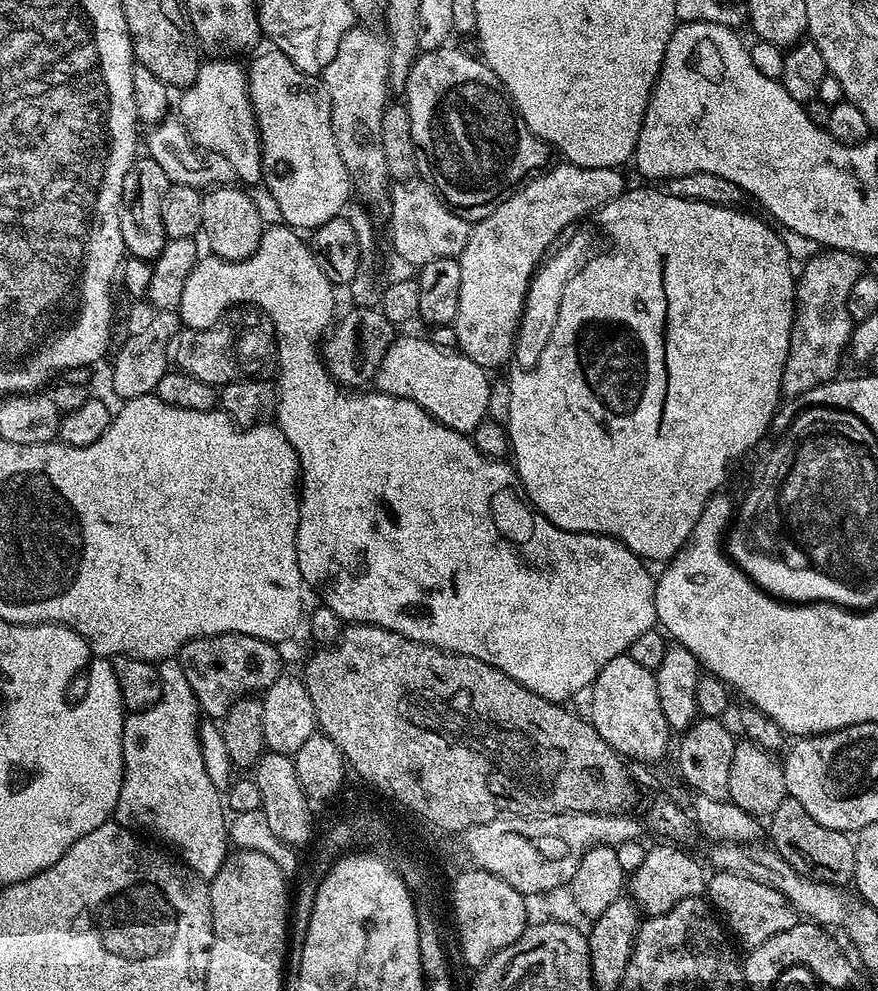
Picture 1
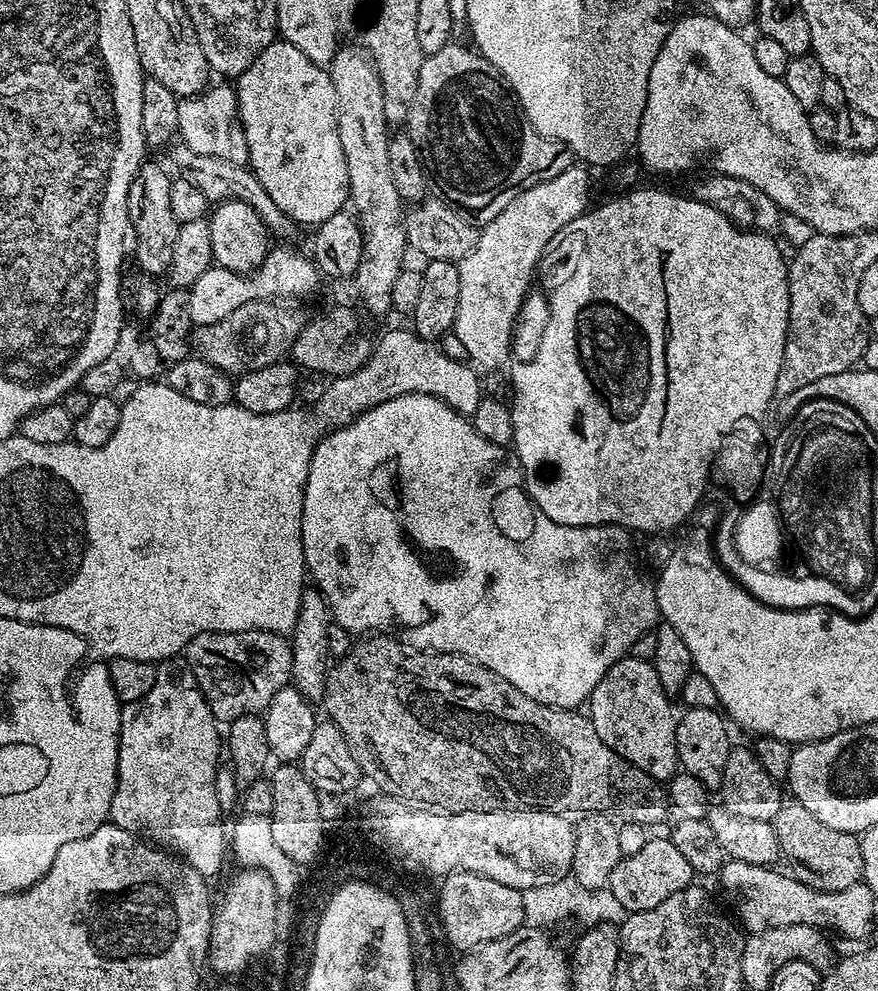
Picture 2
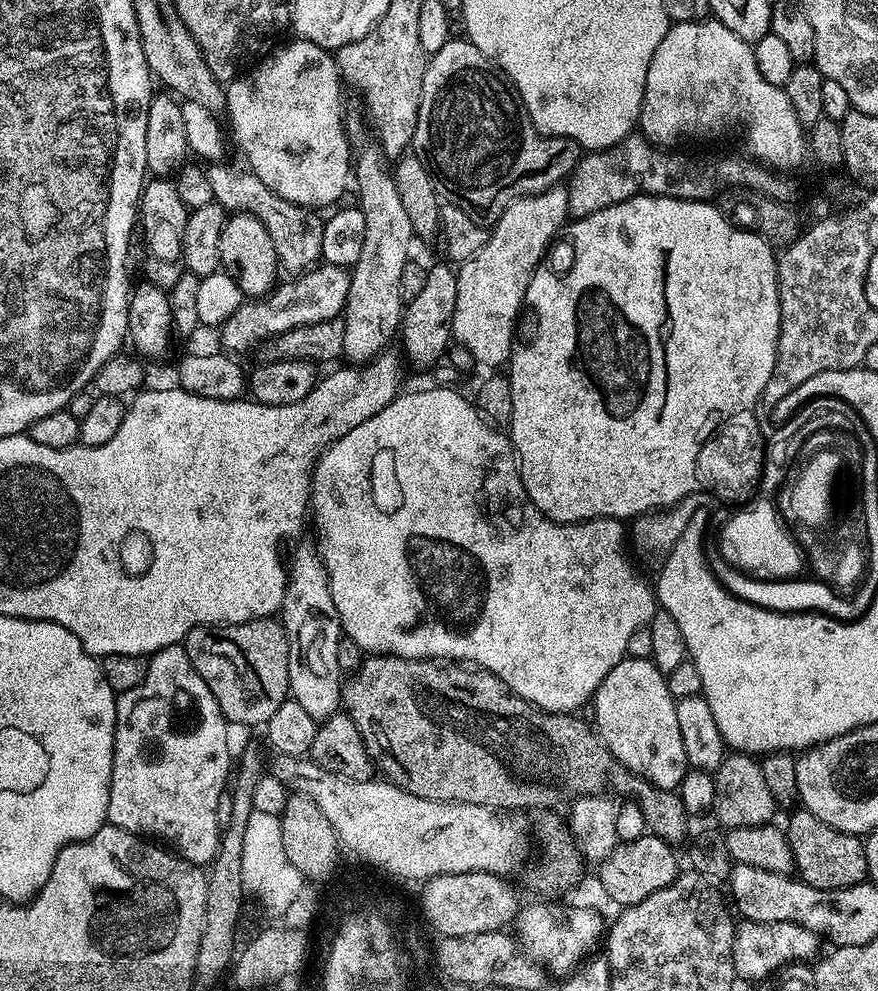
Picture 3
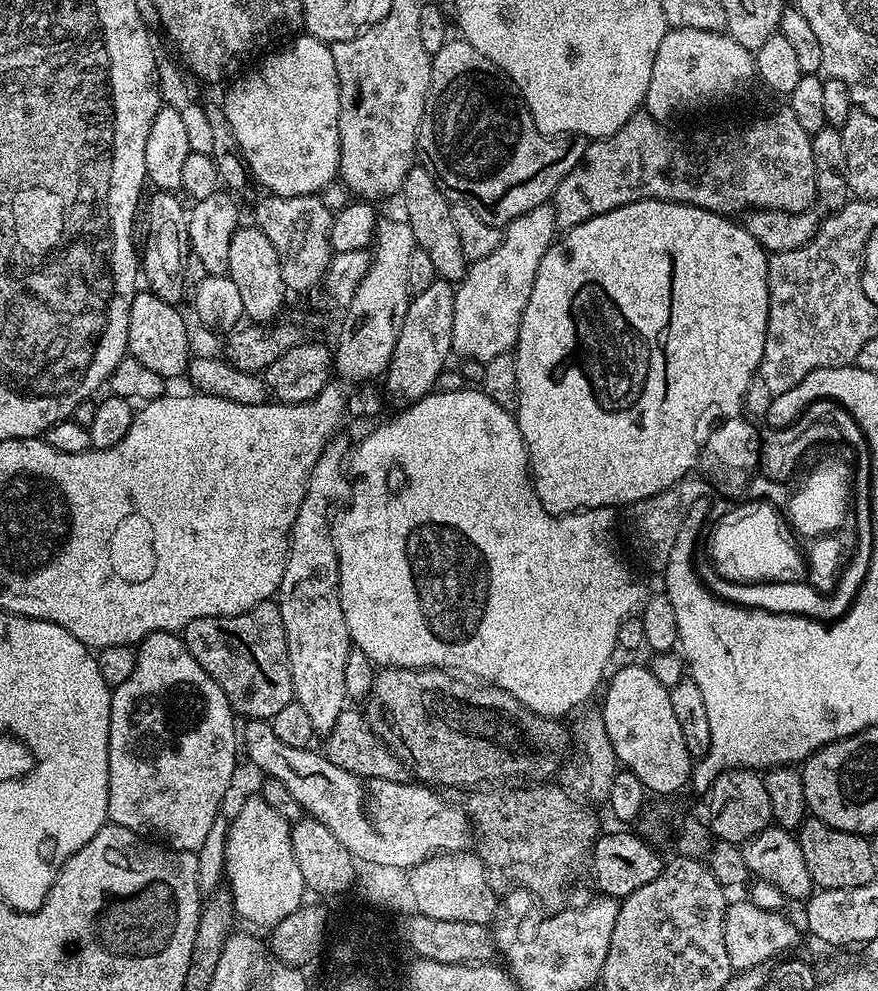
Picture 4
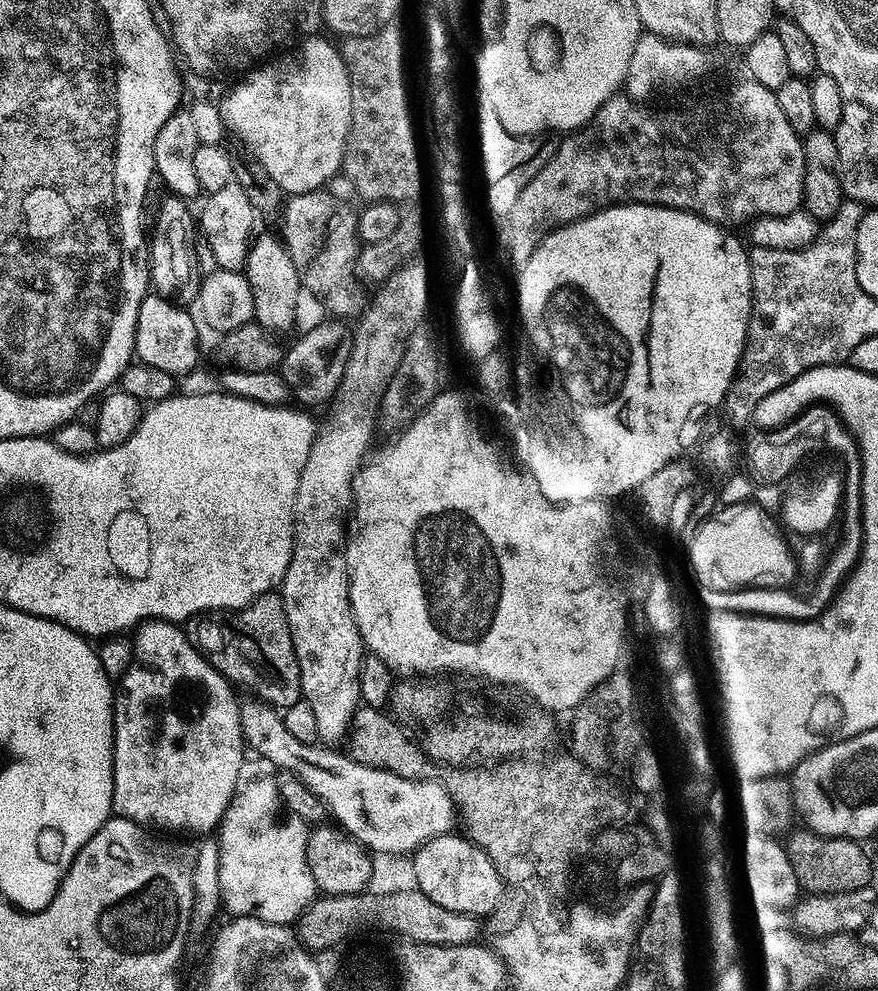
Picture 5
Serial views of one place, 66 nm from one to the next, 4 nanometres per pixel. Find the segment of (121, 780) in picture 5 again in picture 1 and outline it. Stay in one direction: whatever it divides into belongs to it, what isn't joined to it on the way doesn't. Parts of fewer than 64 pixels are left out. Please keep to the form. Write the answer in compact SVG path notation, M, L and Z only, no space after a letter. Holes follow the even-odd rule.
M169 658L159 665L160 681L162 682L162 694L158 699L149 706L142 708L139 712L128 712L124 718L124 729L122 730L122 750L124 751L124 781L122 782L122 790L118 794L118 802L116 803L116 811L114 813L117 821L123 822L125 825L133 826L137 824L140 828L149 828L156 836L161 836L168 844L173 844L180 851L179 859L183 861L187 867L191 868L197 876L201 878L211 878L218 874L218 870L222 870L224 861L230 855L230 824L224 820L224 812L226 813L226 804L222 799L221 789L214 786L214 782L210 782L210 774L206 774L206 766L202 760L202 750L200 749L200 733L198 731L202 723L202 709L200 703L196 701L194 690L190 686L190 682L186 682L186 674L182 670L179 659Z

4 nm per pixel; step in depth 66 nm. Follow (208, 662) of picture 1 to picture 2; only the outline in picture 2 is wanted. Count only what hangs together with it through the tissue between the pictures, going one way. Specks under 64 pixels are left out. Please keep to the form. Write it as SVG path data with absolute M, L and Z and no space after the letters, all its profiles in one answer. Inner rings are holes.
M203 632L192 639L186 649L189 659L195 659L203 650L212 649L215 652L221 652L224 660L230 663L242 666L244 674L250 679L250 686L247 690L247 705L250 708L270 706L270 702L274 698L274 694L278 694L278 690L289 687L292 678L292 646L291 643L281 633L278 632Z

